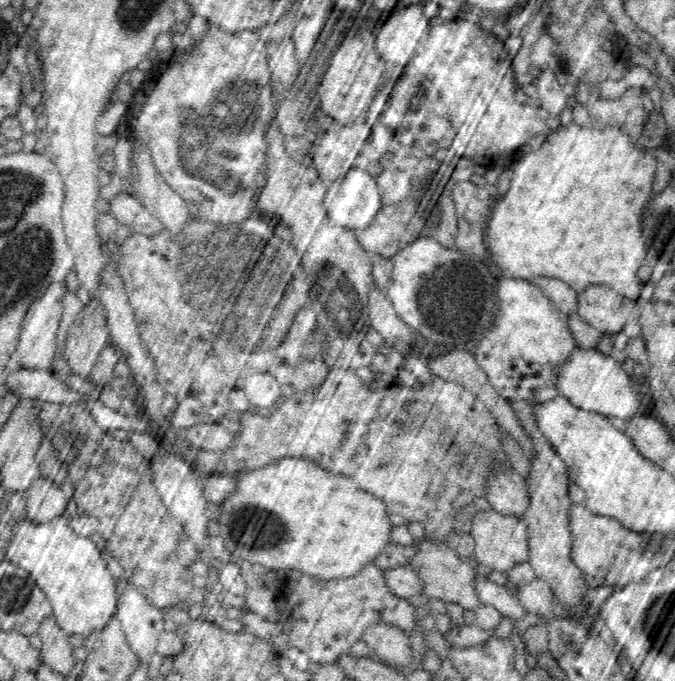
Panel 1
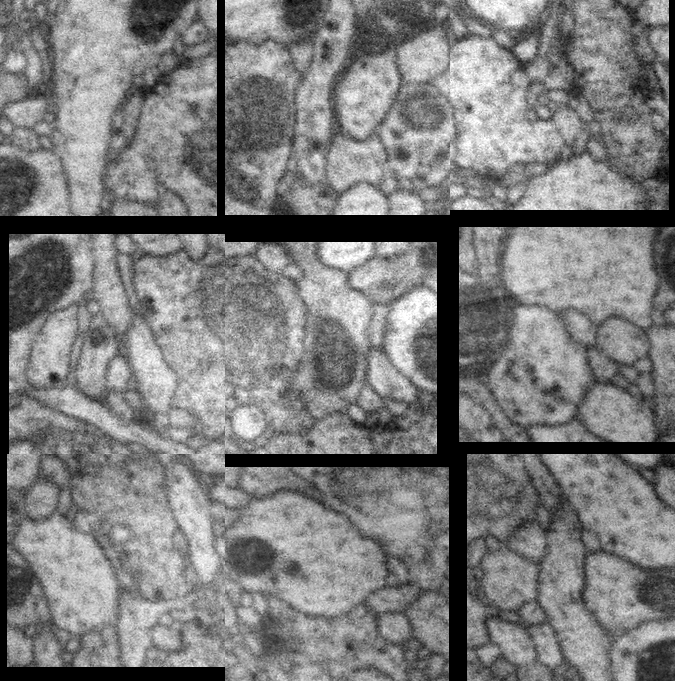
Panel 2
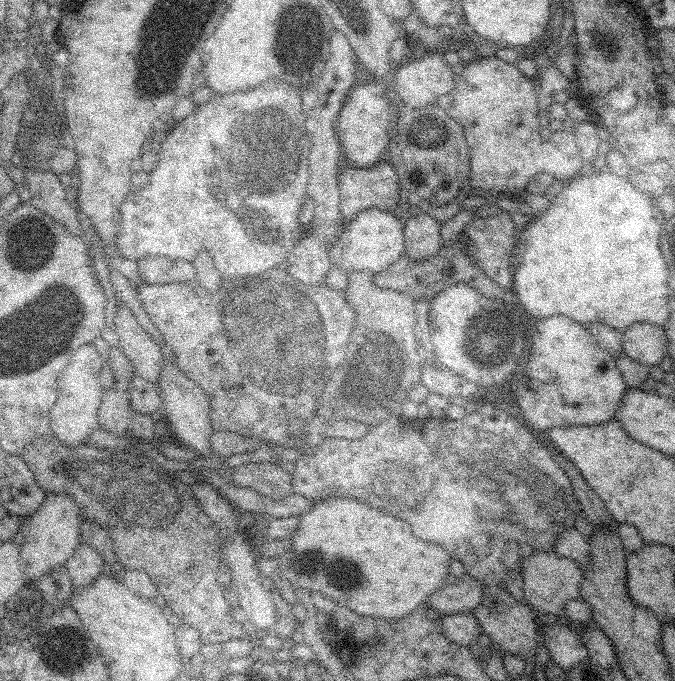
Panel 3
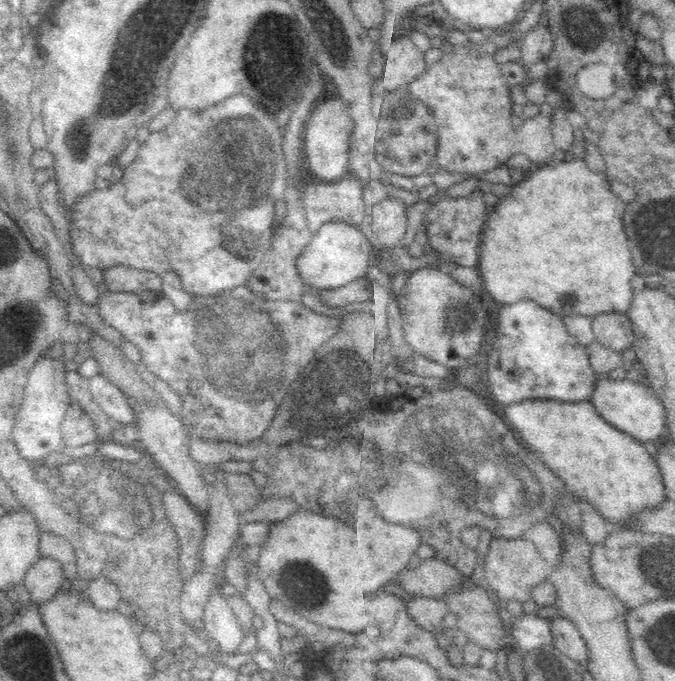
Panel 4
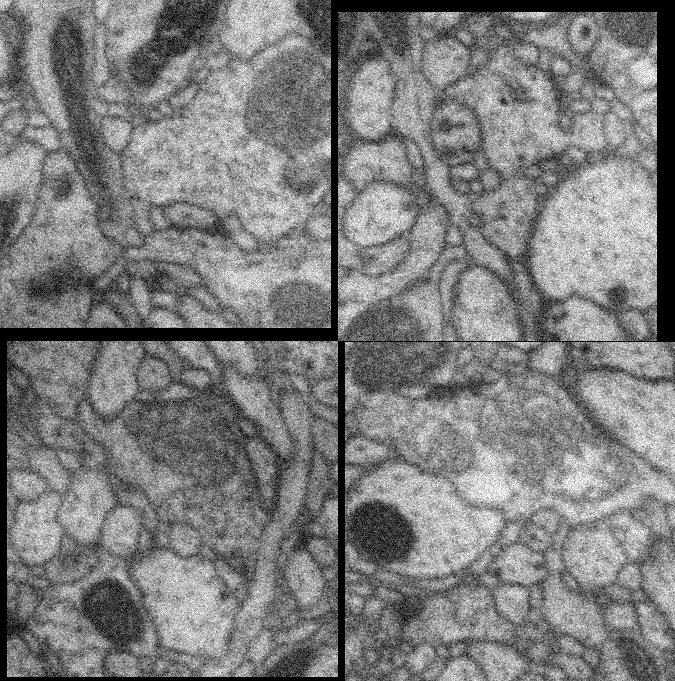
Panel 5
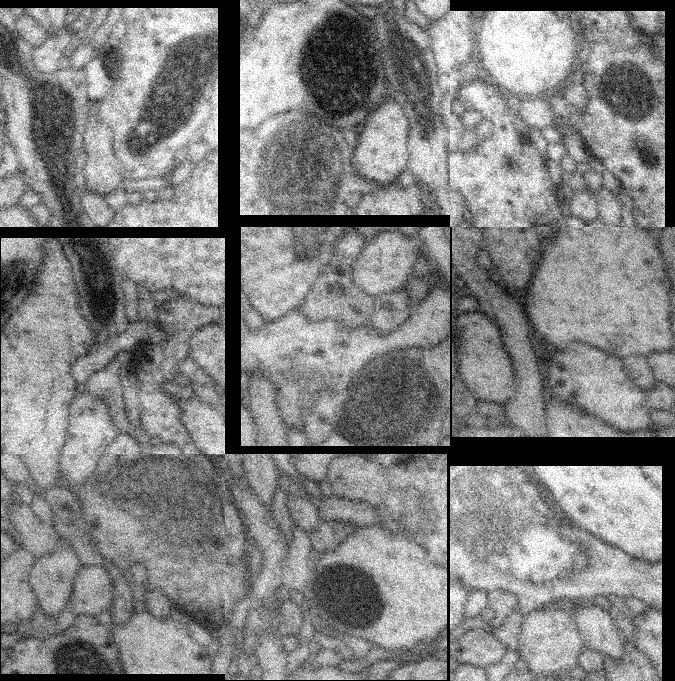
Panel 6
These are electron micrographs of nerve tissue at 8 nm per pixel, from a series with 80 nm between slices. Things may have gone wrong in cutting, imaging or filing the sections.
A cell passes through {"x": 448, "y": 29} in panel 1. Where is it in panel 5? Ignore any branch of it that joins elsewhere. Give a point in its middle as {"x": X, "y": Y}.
{"x": 518, "y": 108}

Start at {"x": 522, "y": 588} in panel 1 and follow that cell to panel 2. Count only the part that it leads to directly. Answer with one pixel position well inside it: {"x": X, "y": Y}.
{"x": 550, "y": 652}

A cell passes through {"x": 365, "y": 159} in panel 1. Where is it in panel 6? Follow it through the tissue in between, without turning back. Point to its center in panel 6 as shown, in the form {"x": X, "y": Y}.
{"x": 403, "y": 208}

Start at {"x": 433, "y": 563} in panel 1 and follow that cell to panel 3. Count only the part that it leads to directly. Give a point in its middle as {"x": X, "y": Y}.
{"x": 512, "y": 627}

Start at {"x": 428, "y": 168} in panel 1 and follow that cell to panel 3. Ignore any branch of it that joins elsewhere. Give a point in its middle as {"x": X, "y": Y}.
{"x": 422, "y": 280}

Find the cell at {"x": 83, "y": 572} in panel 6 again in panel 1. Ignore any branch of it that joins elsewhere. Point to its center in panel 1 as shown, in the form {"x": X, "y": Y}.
{"x": 44, "y": 501}

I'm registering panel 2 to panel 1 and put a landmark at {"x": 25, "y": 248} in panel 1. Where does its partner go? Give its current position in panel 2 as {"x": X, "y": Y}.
{"x": 45, "y": 255}

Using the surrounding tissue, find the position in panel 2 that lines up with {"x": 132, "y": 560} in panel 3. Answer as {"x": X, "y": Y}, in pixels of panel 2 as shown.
{"x": 89, "y": 509}

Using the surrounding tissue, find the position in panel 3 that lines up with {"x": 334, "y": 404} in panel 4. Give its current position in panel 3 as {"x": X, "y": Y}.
{"x": 370, "y": 393}

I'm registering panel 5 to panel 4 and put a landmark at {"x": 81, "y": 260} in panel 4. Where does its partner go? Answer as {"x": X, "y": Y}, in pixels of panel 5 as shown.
{"x": 143, "y": 193}

